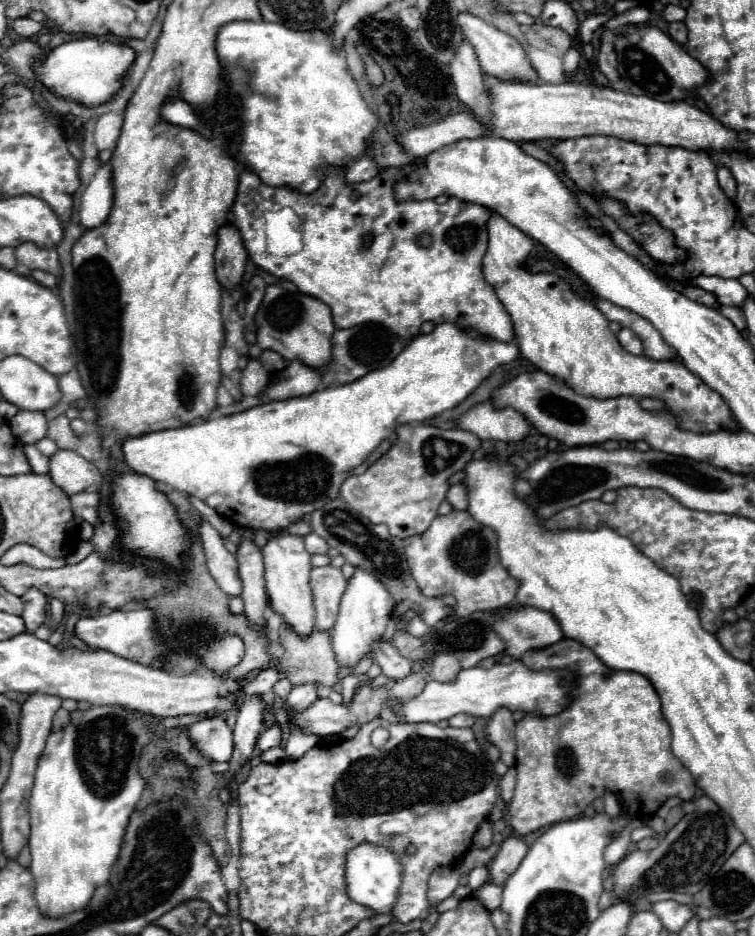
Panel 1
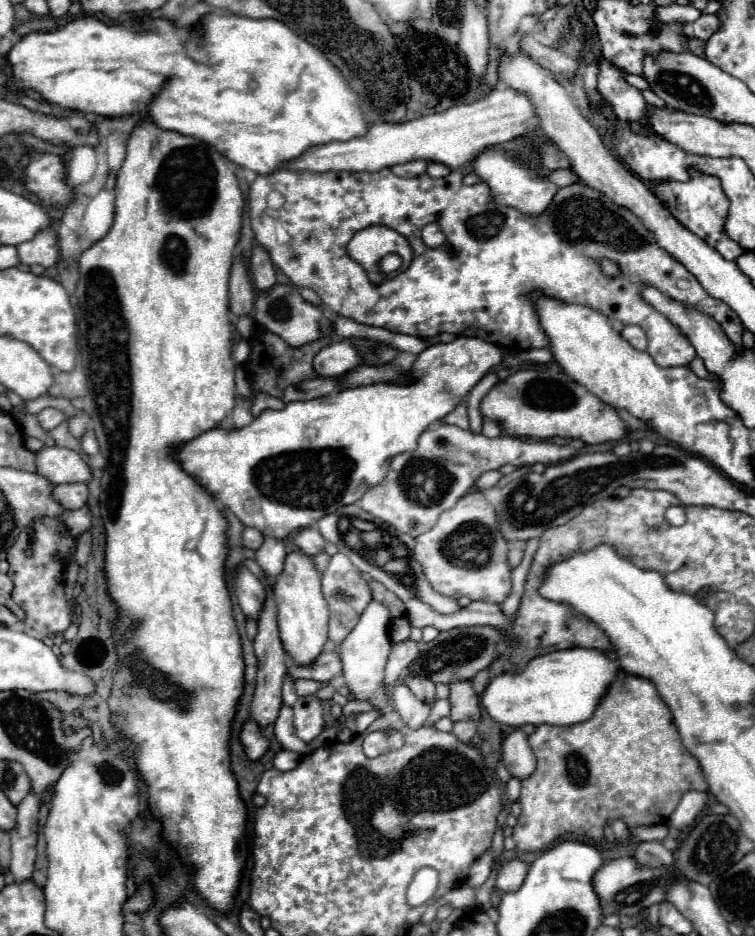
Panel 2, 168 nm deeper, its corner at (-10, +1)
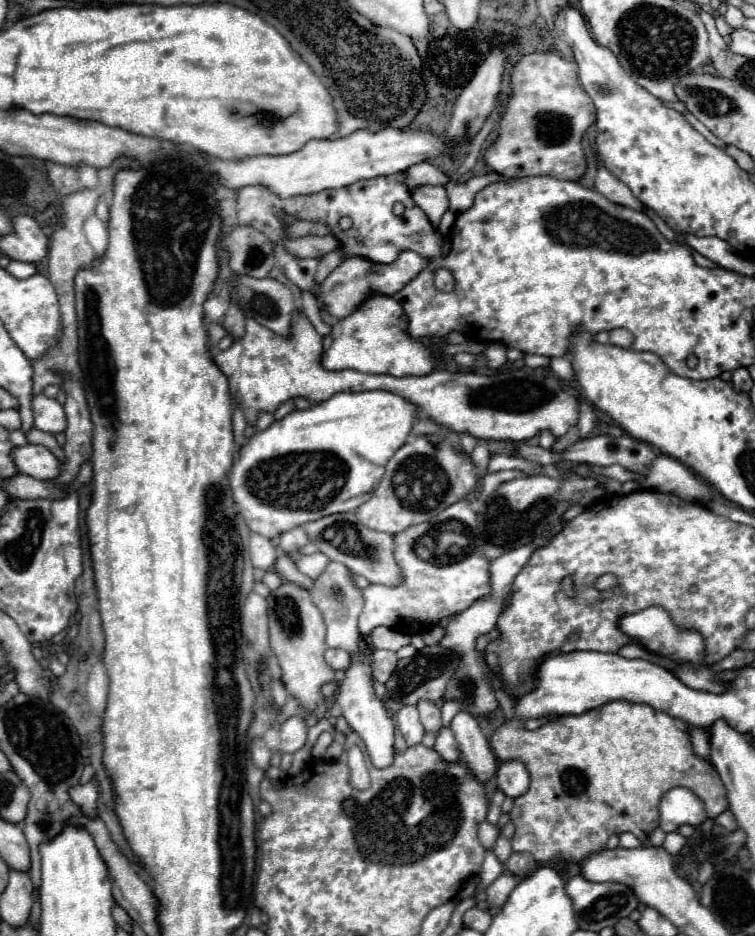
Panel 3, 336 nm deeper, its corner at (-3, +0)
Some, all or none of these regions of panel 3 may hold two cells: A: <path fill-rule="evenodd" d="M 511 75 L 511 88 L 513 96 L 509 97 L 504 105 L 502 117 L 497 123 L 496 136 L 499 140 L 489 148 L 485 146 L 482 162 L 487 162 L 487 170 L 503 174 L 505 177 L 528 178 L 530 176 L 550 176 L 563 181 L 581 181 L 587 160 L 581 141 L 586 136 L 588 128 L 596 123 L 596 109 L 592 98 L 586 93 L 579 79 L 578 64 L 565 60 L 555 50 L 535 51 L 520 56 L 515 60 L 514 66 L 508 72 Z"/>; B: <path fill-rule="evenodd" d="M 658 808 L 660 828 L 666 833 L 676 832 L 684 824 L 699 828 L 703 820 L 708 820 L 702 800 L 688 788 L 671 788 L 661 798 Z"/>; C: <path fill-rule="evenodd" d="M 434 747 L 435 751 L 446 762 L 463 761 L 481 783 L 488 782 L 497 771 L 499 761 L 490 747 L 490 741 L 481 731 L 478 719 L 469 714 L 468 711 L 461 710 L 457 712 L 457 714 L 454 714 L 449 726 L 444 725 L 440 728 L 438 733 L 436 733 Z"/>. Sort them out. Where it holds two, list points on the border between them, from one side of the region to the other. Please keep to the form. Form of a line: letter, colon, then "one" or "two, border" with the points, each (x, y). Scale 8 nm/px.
A: one
B: one
C: two, border (448, 726), (459, 746), (461, 759)

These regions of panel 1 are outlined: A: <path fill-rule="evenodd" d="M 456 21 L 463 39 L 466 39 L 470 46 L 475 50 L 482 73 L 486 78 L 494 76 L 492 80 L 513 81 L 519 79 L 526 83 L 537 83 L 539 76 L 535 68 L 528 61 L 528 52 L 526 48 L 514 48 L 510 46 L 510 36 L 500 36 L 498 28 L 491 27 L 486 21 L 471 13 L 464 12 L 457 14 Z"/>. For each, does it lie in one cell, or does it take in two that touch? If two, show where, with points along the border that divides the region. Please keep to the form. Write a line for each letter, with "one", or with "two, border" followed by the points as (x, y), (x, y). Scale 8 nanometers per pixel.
A: one

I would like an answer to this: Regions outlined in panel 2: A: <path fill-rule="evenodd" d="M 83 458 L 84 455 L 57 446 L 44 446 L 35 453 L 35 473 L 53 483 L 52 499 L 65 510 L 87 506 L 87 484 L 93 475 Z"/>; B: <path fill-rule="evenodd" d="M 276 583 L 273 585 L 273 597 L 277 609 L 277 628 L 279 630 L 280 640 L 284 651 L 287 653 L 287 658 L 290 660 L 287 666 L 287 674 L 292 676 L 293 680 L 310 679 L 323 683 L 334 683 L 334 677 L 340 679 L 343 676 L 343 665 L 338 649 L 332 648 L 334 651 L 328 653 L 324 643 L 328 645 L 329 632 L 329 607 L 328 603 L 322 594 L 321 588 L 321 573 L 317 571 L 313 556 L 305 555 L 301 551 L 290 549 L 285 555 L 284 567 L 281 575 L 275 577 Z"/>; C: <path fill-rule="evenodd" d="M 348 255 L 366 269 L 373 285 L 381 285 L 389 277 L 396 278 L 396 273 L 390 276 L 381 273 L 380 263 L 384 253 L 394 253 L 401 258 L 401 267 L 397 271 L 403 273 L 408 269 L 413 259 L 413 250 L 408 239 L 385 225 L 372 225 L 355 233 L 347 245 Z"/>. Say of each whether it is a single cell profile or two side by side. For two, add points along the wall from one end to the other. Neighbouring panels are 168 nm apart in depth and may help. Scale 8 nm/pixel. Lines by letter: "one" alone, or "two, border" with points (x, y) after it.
A: two, border (86, 484), (84, 482), (67, 482), (53, 486)
B: two, border (324, 649), (309, 665), (298, 665), (290, 662)
C: one

